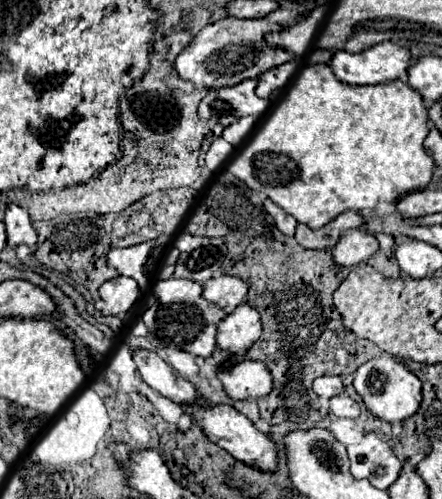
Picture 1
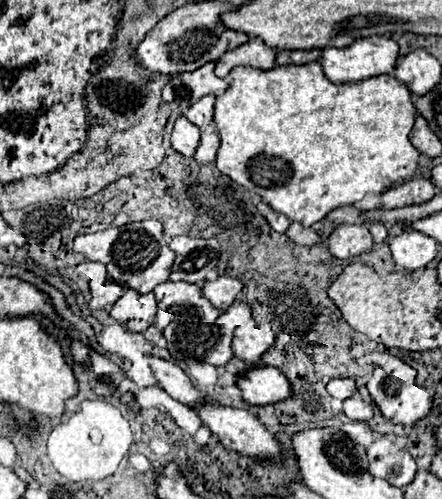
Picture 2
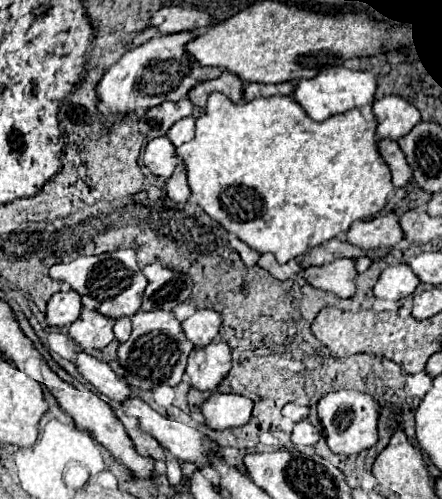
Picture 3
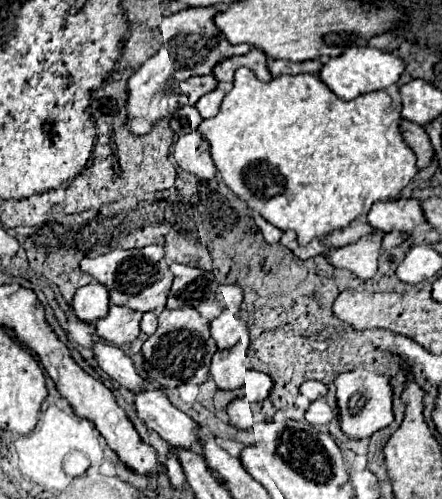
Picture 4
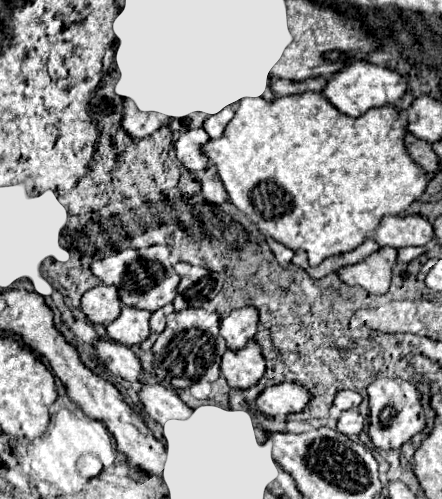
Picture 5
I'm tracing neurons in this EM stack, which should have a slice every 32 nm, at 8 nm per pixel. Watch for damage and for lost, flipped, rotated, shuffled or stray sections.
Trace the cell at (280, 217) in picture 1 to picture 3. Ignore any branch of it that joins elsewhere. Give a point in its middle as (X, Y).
(251, 257)

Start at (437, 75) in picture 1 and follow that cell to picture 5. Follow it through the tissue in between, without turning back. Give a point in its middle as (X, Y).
(430, 121)

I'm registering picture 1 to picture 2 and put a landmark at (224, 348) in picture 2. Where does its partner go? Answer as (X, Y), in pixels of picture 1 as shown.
(208, 341)

